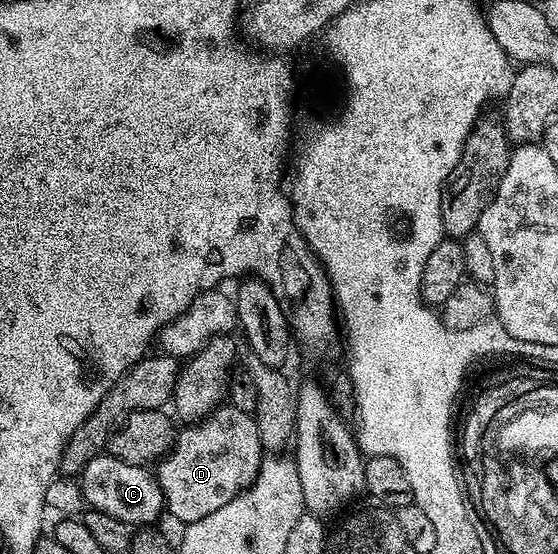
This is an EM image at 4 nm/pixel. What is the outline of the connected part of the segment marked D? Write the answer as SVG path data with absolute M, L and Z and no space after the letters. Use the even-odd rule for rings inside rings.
M229 402L215 408L206 419L183 428L186 429L177 433L173 448L157 461L156 475L158 485L162 487L165 511L171 512L179 520L179 525L185 526L220 510L220 506L232 502L234 496L253 484L262 469L264 449L253 415Z

